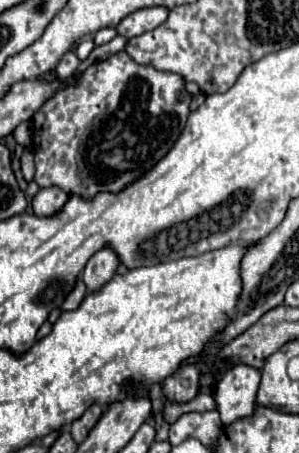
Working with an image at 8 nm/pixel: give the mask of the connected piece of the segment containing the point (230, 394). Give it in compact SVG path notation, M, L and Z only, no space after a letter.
M243 363L231 367L217 381L213 389L213 399L217 403L217 411L223 425L231 425L237 419L253 415L259 381L261 371Z

